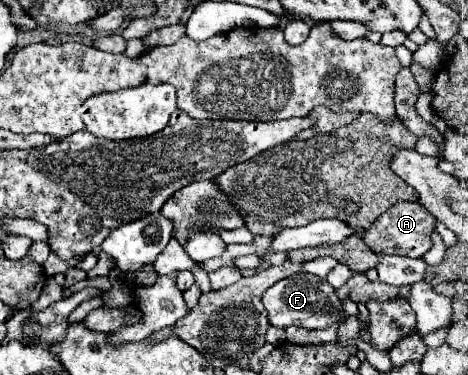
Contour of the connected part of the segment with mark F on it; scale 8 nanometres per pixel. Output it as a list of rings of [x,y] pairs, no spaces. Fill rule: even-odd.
[[[307,272],[289,276],[267,288],[267,292],[263,292],[263,306],[269,312],[271,324],[279,328],[299,326],[305,330],[323,330],[329,326],[339,326],[347,318],[343,316],[343,302],[339,302],[339,296],[335,296],[335,288],[327,280]]]

